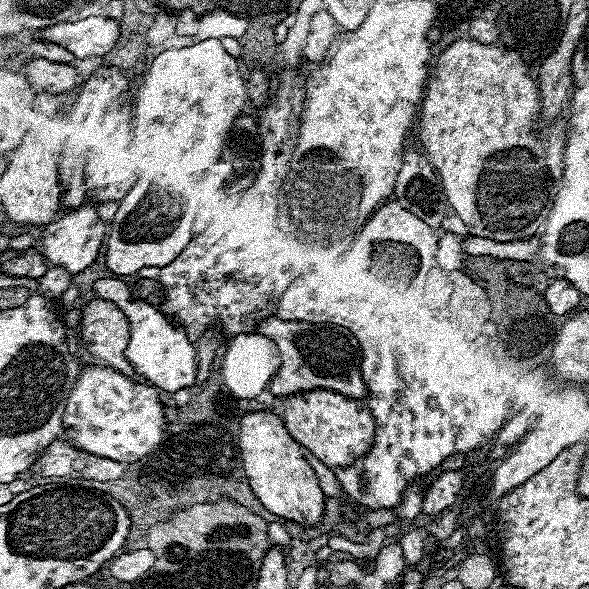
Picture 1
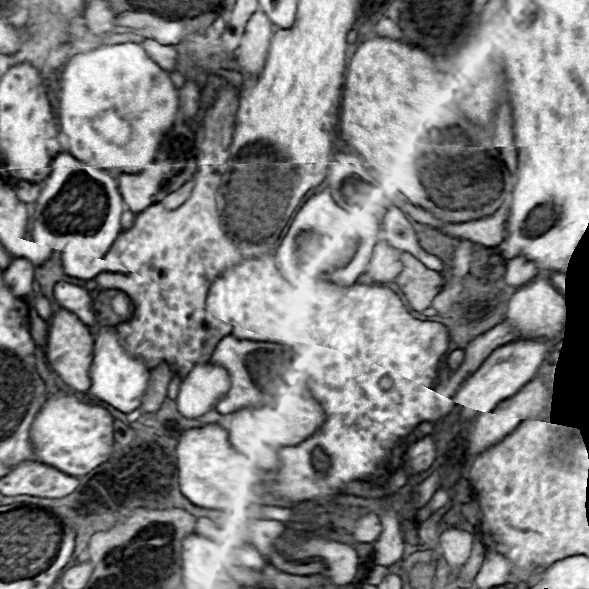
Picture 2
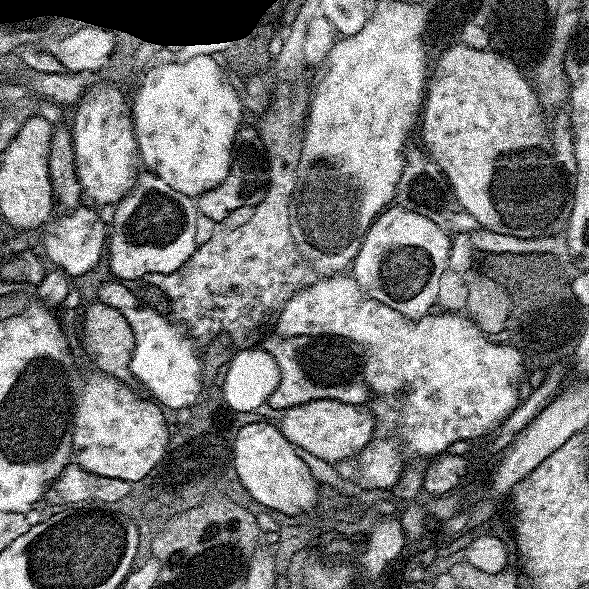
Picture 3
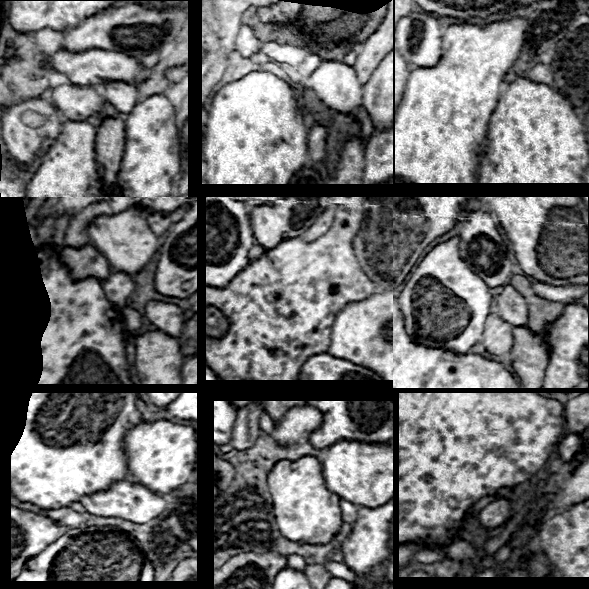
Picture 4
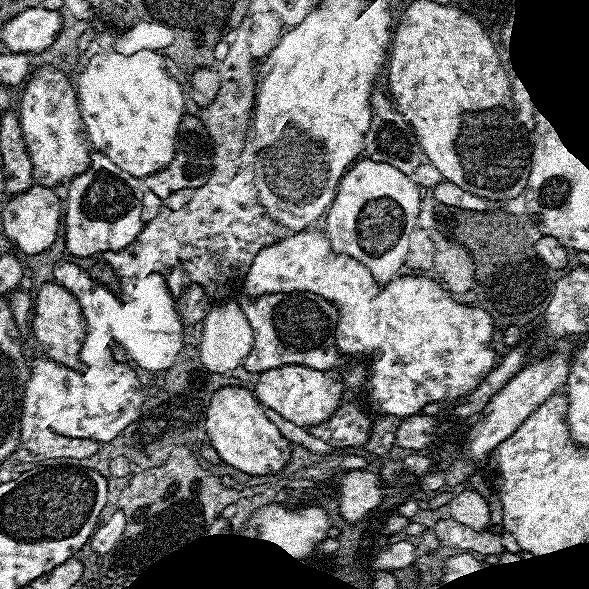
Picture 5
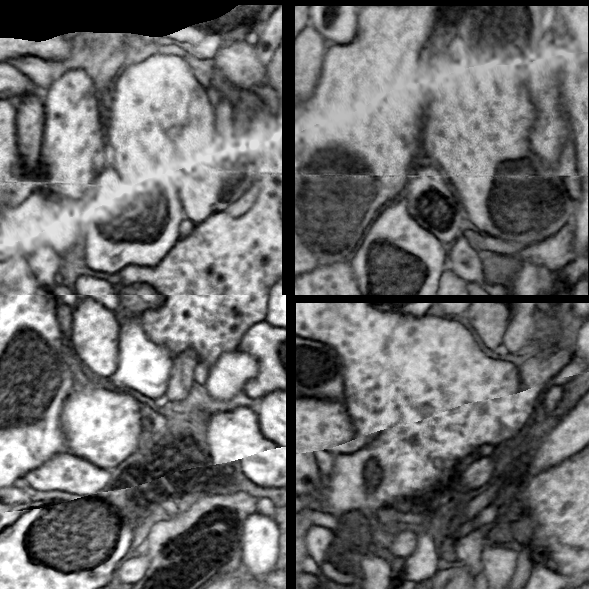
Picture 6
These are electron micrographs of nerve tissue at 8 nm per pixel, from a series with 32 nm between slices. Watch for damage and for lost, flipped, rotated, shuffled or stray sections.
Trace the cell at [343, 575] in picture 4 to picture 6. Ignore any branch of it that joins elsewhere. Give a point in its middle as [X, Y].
[322, 519]

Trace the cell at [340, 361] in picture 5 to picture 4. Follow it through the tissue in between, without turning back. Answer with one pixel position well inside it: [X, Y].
[353, 412]

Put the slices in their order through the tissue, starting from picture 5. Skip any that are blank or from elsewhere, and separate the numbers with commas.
5, 3, 1, 2, 6, 4

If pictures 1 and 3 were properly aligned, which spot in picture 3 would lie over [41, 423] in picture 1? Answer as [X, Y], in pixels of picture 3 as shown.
[54, 446]

